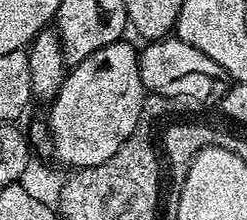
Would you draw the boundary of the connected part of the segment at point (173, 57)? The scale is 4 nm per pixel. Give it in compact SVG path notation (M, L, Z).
M175 38L154 40L139 49L140 73L145 93L169 95L170 97L198 98L200 106L207 105L208 100L215 101L228 91L230 84L224 75L222 66L202 54L202 50L194 50L186 42Z

